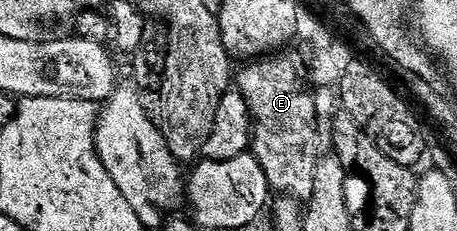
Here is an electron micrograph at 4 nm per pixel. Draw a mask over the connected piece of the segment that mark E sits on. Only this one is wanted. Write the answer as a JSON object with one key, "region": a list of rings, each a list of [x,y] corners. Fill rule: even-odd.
{"region":[[[282,56],[262,57],[247,66],[242,88],[253,118],[251,150],[277,194],[310,201],[322,159],[333,151],[331,130],[326,128],[327,116],[318,115],[320,105],[301,63]]]}

